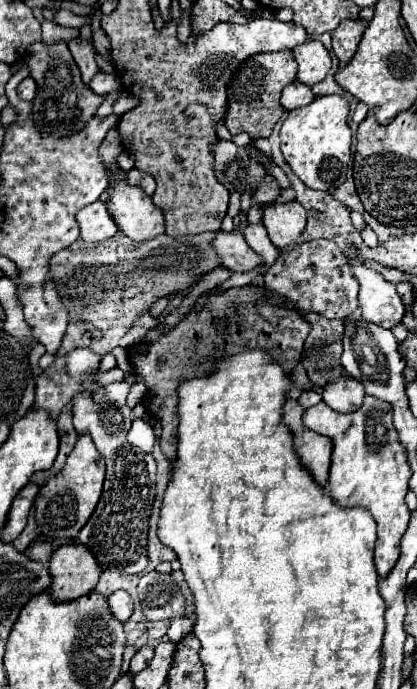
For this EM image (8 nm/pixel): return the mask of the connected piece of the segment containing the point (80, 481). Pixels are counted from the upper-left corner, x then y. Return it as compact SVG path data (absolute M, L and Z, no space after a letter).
M83 434L77 440L77 446L73 448L73 452L67 458L65 468L49 478L37 498L35 498L35 520L41 532L41 540L45 542L53 542L53 540L61 540L63 544L71 544L75 542L79 530L83 528L83 522L87 522L87 518L93 514L99 496L101 496L101 488L103 488L103 478L105 478L105 460L103 456L97 452L91 436Z

